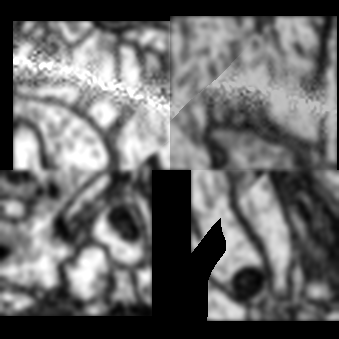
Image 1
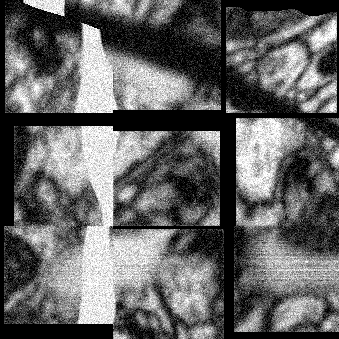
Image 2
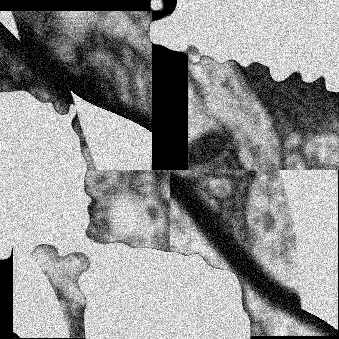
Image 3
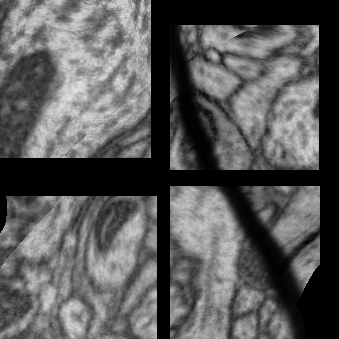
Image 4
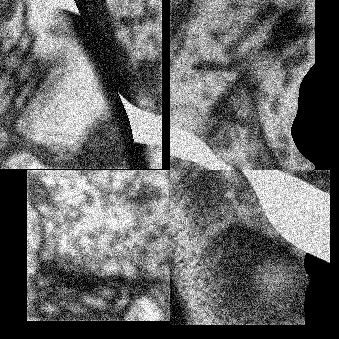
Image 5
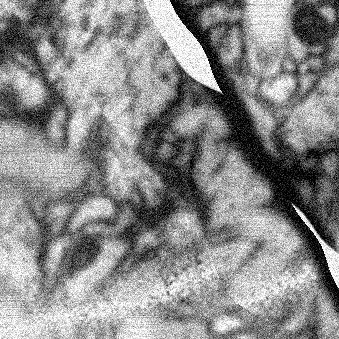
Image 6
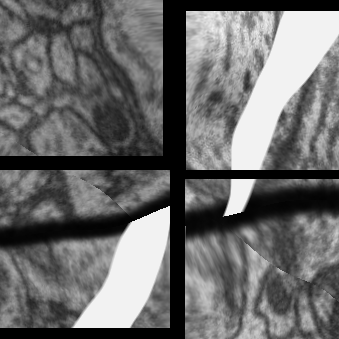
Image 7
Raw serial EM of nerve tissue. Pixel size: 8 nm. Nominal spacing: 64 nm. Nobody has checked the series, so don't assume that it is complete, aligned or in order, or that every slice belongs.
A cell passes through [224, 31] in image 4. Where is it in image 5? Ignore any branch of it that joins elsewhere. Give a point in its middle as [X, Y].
[0, 102]

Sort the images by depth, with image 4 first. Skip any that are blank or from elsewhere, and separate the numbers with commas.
4, 3, 2, 6, 1, 7, 5

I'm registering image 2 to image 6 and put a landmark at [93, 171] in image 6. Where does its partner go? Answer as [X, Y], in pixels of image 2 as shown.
[145, 166]

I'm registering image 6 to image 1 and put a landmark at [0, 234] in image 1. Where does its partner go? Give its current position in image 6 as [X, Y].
[193, 253]

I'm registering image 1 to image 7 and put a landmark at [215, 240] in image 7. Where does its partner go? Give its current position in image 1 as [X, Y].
[75, 195]

